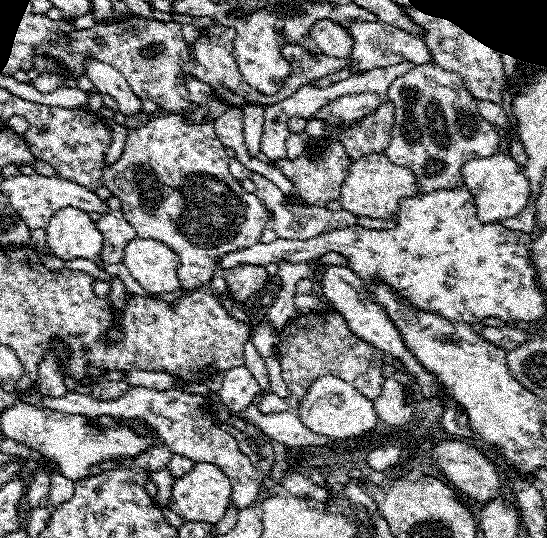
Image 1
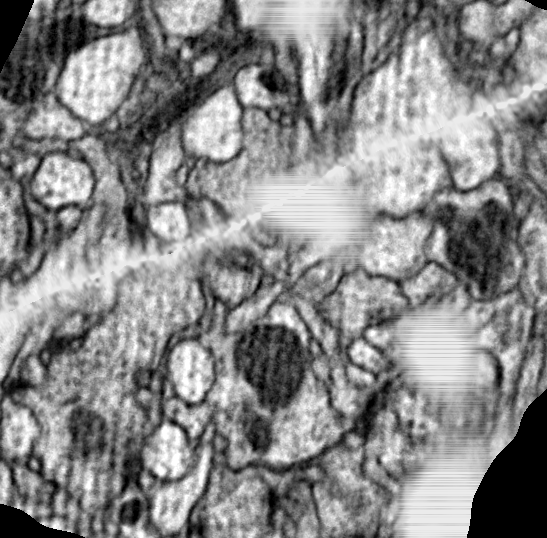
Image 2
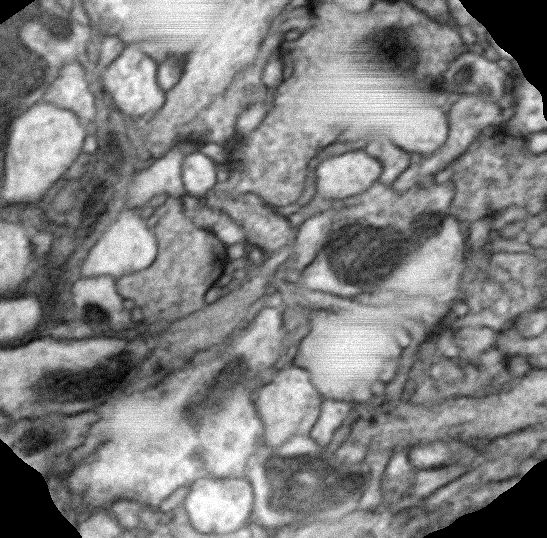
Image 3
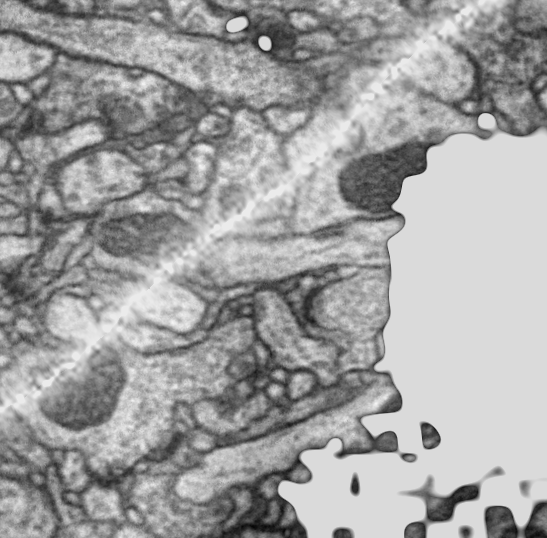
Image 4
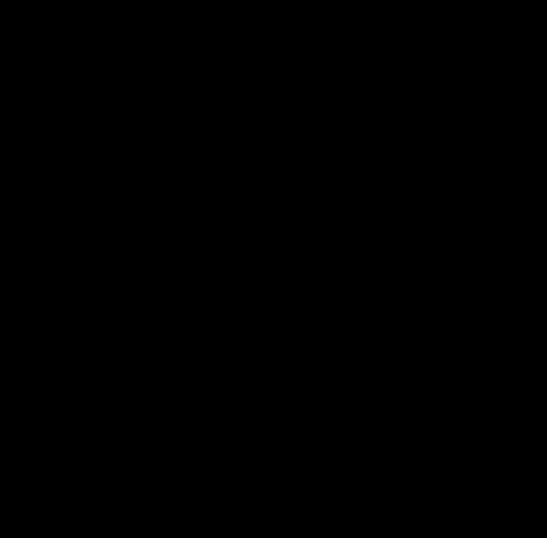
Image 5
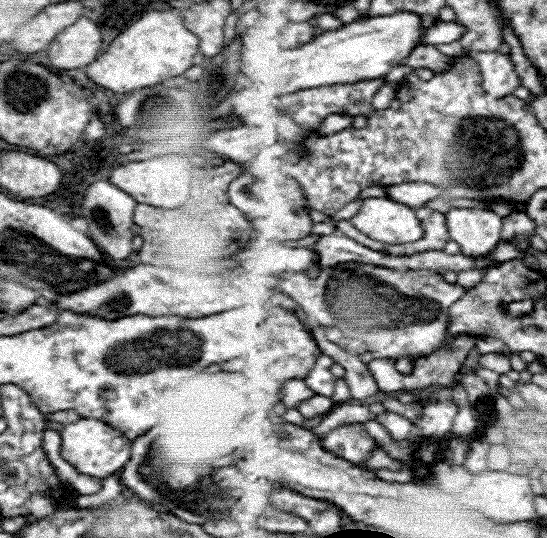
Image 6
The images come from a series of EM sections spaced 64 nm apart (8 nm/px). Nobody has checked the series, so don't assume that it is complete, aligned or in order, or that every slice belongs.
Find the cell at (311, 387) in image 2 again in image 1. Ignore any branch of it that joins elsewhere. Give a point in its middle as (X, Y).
(181, 192)

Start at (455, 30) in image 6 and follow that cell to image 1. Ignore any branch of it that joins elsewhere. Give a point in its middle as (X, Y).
(77, 441)

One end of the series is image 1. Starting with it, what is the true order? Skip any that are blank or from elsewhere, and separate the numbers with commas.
1, 2, 3, 6, 4

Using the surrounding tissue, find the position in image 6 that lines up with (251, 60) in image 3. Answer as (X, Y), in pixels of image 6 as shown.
(373, 72)

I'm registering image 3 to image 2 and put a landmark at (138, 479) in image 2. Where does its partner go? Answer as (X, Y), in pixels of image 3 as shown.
(435, 91)

